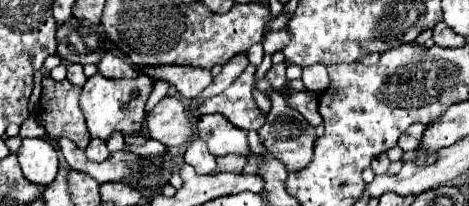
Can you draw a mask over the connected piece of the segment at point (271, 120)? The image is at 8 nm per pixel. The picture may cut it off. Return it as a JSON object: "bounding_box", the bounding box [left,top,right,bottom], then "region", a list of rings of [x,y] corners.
{"bounding_box":[258,78,316,172],"region":[[[266,78],[258,82],[258,90],[266,92],[272,100],[272,110],[266,116],[266,124],[258,132],[260,138],[262,138],[262,144],[266,146],[266,150],[270,154],[274,154],[274,158],[278,158],[280,162],[284,162],[284,166],[288,166],[288,172],[302,170],[304,166],[308,166],[312,162],[312,148],[314,148],[314,142],[316,142],[316,128],[298,110],[288,108],[284,98],[280,96],[280,92],[272,90]]]}

